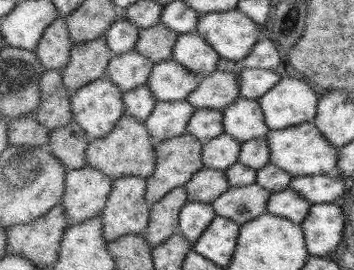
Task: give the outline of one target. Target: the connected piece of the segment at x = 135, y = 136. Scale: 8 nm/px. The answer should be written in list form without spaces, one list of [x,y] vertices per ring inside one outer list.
[[[124,114],[105,138],[89,140],[87,145],[87,165],[111,179],[123,176],[139,176],[146,179],[155,170],[155,143],[150,138],[145,124],[137,118]]]

